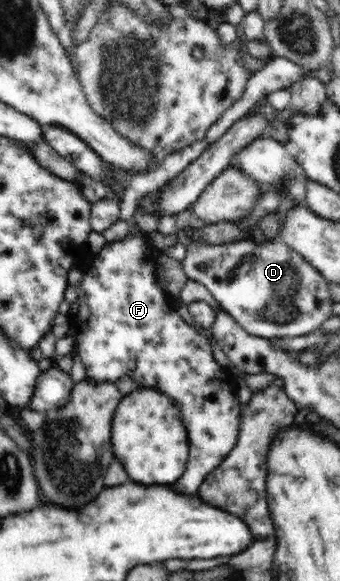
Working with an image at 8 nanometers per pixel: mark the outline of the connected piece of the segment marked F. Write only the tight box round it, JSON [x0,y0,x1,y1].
[74,219,242,493]

